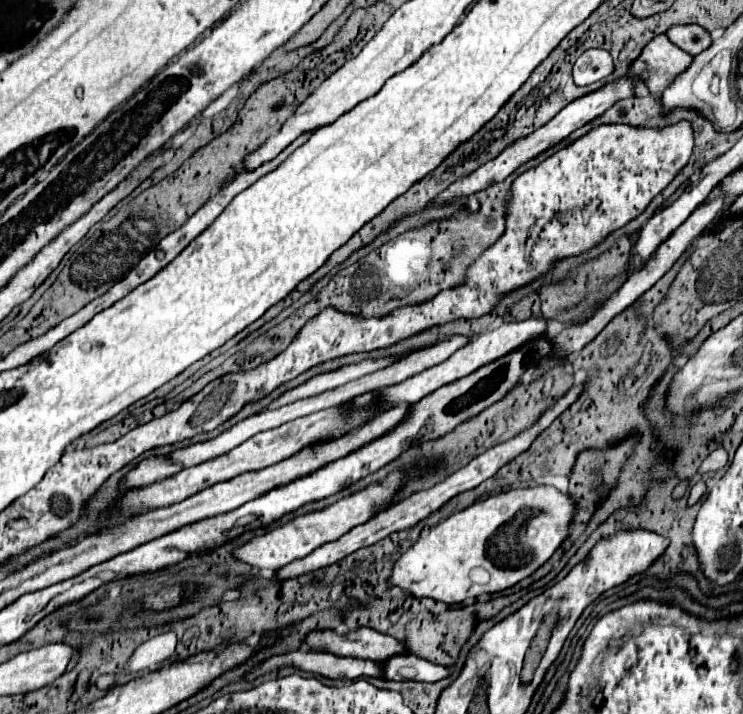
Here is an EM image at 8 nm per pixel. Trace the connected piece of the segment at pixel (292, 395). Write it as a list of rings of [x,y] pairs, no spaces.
[[[387,357],[387,359],[369,359],[369,361],[361,361],[361,363],[355,363],[355,365],[347,365],[339,371],[333,371],[333,373],[323,373],[323,375],[317,375],[313,379],[309,379],[307,383],[295,387],[293,391],[287,391],[285,395],[281,395],[277,401],[273,401],[269,405],[269,409],[277,409],[277,407],[283,407],[287,403],[293,403],[293,401],[299,401],[299,399],[305,399],[305,397],[313,397],[313,395],[319,395],[327,389],[335,389],[339,385],[345,385],[353,379],[359,379],[363,375],[369,375],[377,369],[383,369],[391,363],[395,363],[399,357]]]

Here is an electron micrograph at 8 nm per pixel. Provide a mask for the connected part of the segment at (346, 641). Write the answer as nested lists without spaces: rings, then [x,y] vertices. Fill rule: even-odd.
[[[361,627],[347,635],[313,631],[307,637],[307,645],[317,651],[331,651],[335,655],[363,657],[371,661],[387,661],[387,657],[395,657],[395,653],[405,653],[405,645],[401,645],[397,639],[369,627]]]

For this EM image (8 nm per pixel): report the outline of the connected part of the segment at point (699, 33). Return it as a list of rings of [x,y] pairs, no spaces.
[[[689,25],[689,27],[671,27],[671,31],[667,31],[667,37],[681,47],[683,51],[687,51],[689,55],[699,55],[699,51],[703,51],[705,47],[709,47],[713,43],[709,31],[703,31],[699,25]]]

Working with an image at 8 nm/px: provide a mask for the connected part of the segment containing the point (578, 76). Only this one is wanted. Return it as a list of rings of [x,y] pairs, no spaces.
[[[603,49],[585,51],[573,65],[573,81],[579,87],[601,81],[613,73],[613,59]]]

